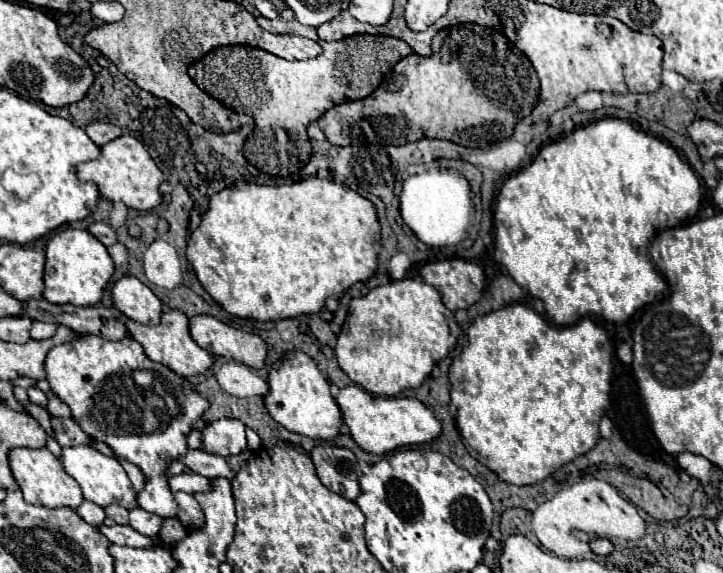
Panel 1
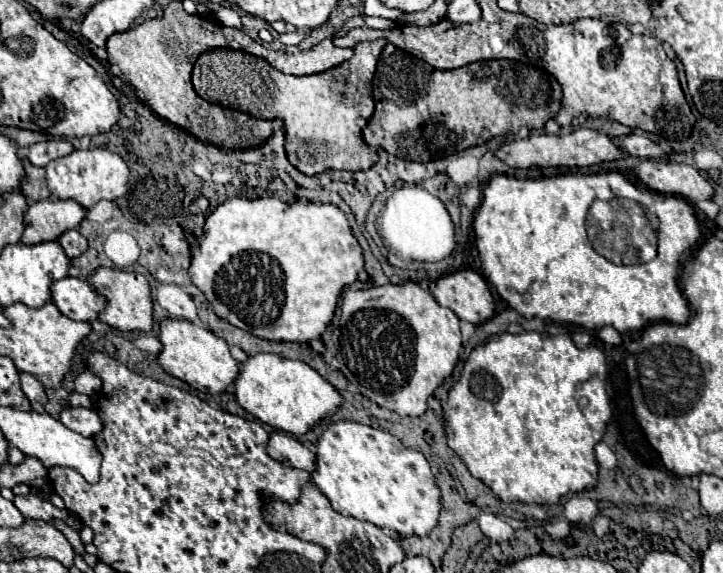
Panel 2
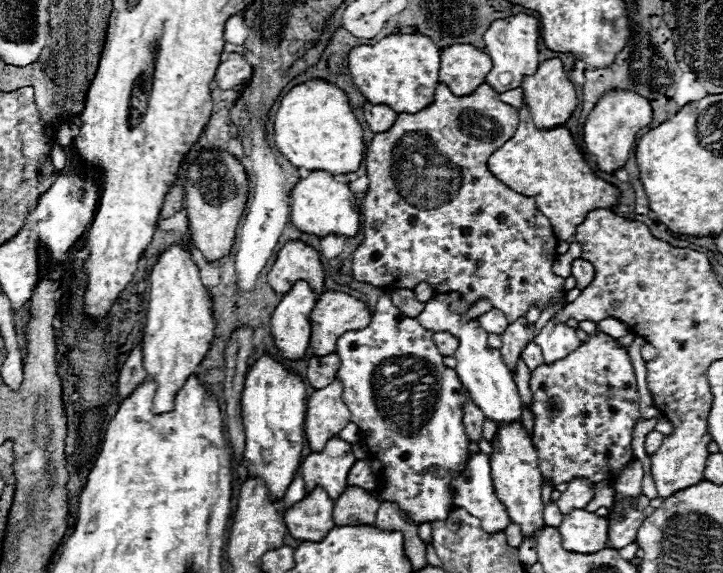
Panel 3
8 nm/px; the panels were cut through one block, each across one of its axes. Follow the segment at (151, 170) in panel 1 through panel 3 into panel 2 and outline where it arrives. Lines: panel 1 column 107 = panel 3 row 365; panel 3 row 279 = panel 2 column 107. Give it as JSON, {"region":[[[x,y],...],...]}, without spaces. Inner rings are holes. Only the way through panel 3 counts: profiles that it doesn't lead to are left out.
{"region":[[[74,150],[72,154],[52,160],[46,166],[46,182],[52,196],[60,200],[76,200],[84,208],[92,208],[100,200],[116,200],[126,194],[128,168],[124,160],[110,150]]]}

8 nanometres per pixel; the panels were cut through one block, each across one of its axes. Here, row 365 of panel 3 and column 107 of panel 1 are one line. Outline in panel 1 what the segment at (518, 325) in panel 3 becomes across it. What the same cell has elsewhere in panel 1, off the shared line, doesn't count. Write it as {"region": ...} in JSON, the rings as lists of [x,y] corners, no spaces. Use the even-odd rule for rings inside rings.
{"region":[[[110,504],[110,506],[104,508],[104,512],[106,512],[106,516],[112,518],[116,524],[126,524],[126,522],[128,522],[128,510],[122,508],[120,504]]]}

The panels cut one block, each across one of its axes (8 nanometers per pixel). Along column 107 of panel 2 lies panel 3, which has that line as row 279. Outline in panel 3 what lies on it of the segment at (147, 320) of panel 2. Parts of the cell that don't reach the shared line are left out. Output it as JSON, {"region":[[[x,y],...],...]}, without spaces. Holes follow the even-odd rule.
{"region":[[[302,240],[286,242],[278,250],[268,272],[268,284],[280,294],[286,294],[296,280],[306,280],[318,296],[322,294],[324,268],[320,264],[320,254]]]}

